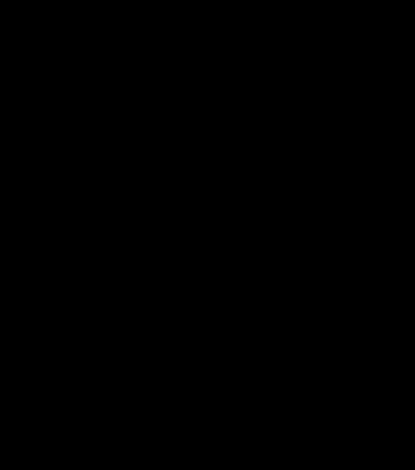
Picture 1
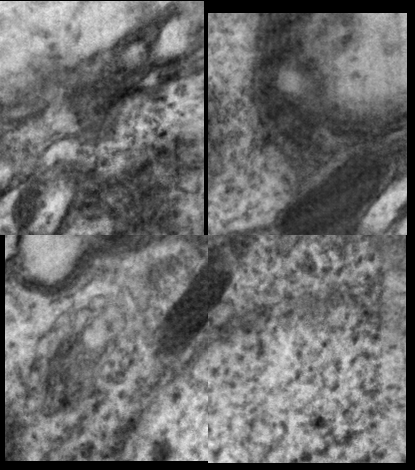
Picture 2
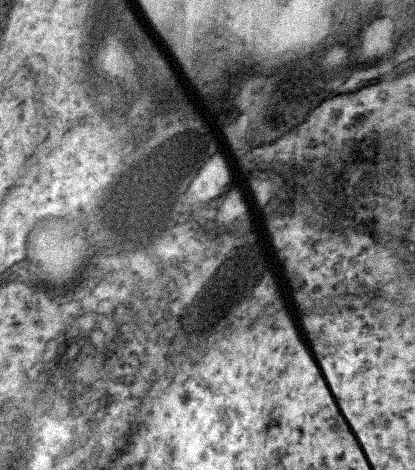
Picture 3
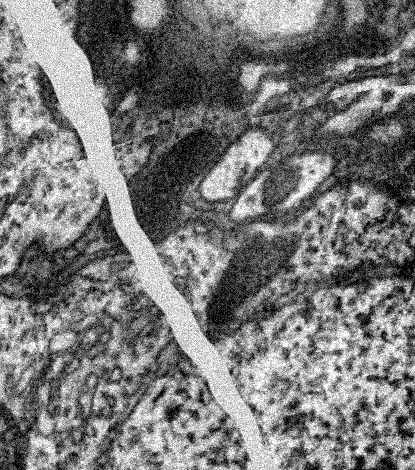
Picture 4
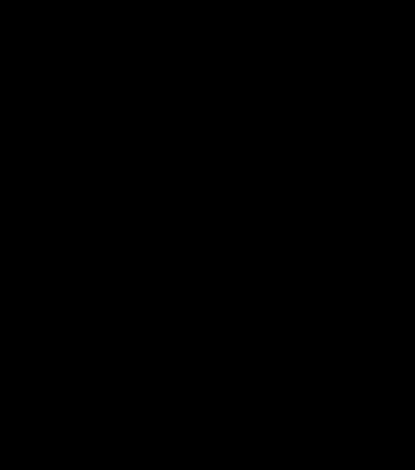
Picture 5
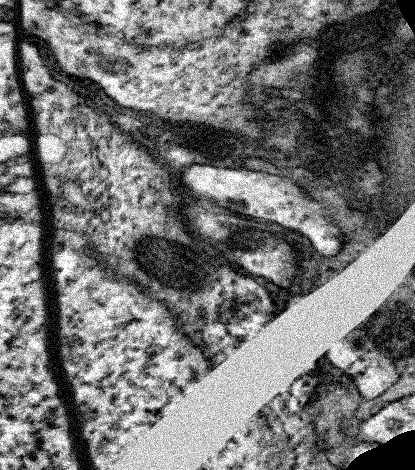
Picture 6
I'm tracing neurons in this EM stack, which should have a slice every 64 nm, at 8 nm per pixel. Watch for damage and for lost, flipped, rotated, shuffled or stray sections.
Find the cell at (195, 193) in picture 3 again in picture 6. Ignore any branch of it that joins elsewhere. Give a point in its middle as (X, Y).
(255, 194)

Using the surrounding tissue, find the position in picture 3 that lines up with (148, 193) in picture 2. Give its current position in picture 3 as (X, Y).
(346, 200)

